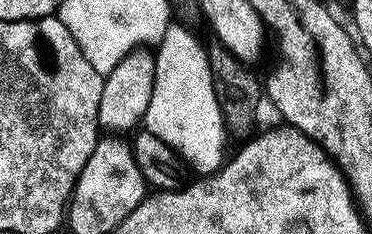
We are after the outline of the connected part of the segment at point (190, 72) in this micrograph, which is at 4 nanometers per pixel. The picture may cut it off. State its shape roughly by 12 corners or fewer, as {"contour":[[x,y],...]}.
{"contour":[[173,23],[142,121],[207,178],[226,163],[205,45]]}

